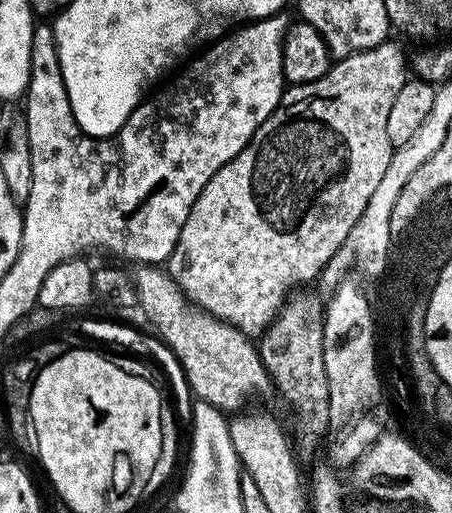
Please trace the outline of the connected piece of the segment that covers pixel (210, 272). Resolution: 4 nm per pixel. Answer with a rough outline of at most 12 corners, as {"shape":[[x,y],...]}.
{"shape":[[394,40],[288,85],[165,269],[262,335],[365,212]]}

